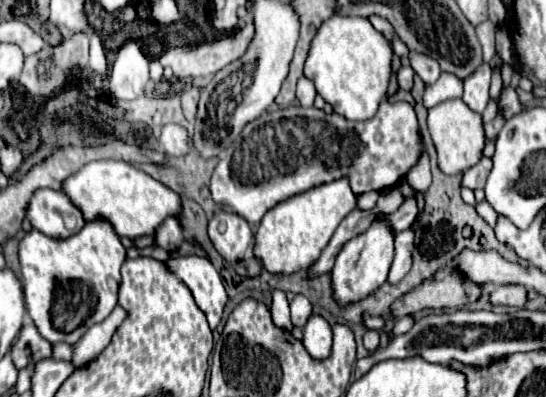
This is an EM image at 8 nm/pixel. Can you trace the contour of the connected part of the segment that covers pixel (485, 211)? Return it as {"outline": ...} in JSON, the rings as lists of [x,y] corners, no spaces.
{"outline":[[[484,200],[484,202],[480,202],[480,204],[476,204],[476,212],[494,228],[496,226],[496,220],[498,220],[498,214],[496,214],[496,210]]]}

